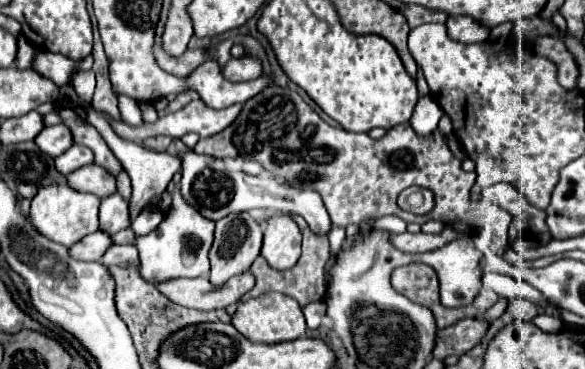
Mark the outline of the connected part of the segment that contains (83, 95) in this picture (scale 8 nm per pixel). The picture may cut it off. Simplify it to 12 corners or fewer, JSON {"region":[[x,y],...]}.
{"region":[[77,73],[73,87],[83,103],[91,103],[95,73]]}

